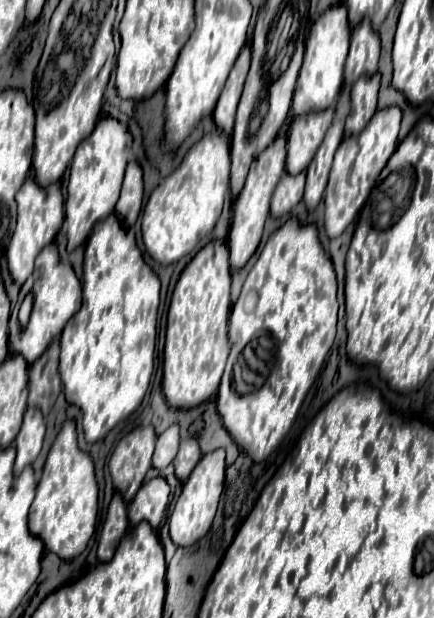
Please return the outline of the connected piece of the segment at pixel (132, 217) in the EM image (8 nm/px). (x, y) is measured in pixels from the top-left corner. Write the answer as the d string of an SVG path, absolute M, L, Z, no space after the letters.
M131 160L125 168L121 196L117 200L115 210L131 226L135 224L141 212L141 206L143 206L143 174L141 174L141 166L135 160Z

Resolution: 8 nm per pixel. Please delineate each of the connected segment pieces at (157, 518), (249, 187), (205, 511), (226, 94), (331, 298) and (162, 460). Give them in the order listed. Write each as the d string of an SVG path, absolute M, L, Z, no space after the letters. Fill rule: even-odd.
M163 476L145 480L145 484L137 490L135 498L127 506L129 522L137 524L141 520L147 520L153 528L159 528L169 504L169 492L169 484Z
M285 130L275 136L275 140L255 158L255 162L249 168L247 180L239 196L233 200L233 216L231 216L231 226L229 226L229 236L227 236L227 246L231 250L231 268L239 270L251 254L257 250L265 226L265 218L269 214L269 198L273 192L273 186L279 182L281 174L285 172Z
M217 448L213 452L207 452L201 456L189 478L183 482L181 496L175 502L175 508L169 516L169 526L171 526L171 540L175 546L191 546L199 538L203 538L213 522L213 516L219 506L219 498L223 492L223 480L225 480L225 450Z
M245 44L241 48L237 60L235 60L235 66L229 72L229 78L223 86L223 92L221 92L217 106L215 106L215 112L213 112L215 124L225 134L231 134L231 130L233 130L235 110L237 110L237 102L239 102L239 96L241 96L241 90L243 90L243 82L245 82L247 70L249 70L249 60L251 60L251 46Z
M289 218L265 242L239 300L233 304L229 316L231 354L217 392L217 410L223 426L251 460L265 460L291 428L305 392L319 376L333 346L337 308L333 262L317 238L315 224L303 226L297 218ZM243 350L253 350L253 356L259 356L263 366L247 366L247 378L237 382L233 368ZM237 386L247 386L247 390L239 390ZM299 386L303 386L301 398L297 396Z
M171 424L163 434L157 436L155 452L153 452L153 466L155 468L165 468L167 464L173 462L179 446L179 426Z

